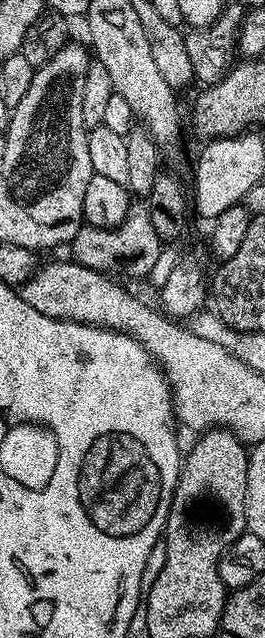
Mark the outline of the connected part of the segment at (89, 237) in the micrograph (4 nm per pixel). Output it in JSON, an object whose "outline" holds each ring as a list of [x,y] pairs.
{"outline":[[[131,206],[128,217],[119,227],[91,227],[84,225],[76,233],[72,244],[73,262],[84,265],[88,269],[96,269],[103,273],[114,271],[127,271],[130,275],[146,277],[152,265],[159,259],[164,246],[160,233],[156,233],[152,225],[152,217],[145,206]]]}

